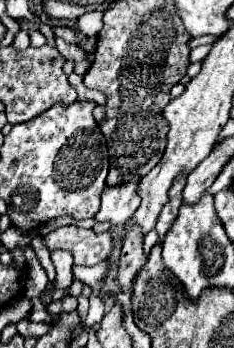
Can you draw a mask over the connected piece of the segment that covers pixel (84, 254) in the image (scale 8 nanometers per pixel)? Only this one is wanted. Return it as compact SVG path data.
M59 227L45 235L47 247L67 249L75 257L75 265L97 265L107 259L113 249L113 239L109 233L93 233L91 229L75 229L75 227Z

